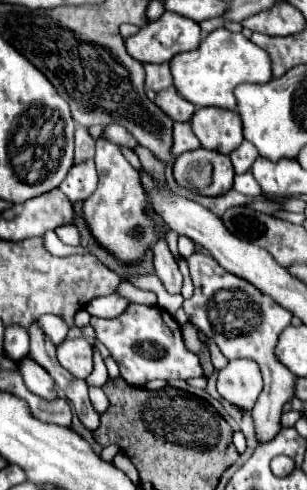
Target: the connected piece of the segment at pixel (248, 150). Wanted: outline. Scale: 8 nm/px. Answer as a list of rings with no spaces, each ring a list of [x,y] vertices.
[[[243,140],[241,146],[229,154],[229,158],[231,158],[233,166],[235,166],[235,172],[237,172],[237,174],[243,174],[243,172],[247,172],[247,170],[253,166],[253,162],[259,158],[259,152],[257,152],[257,148],[255,148],[251,142]]]

